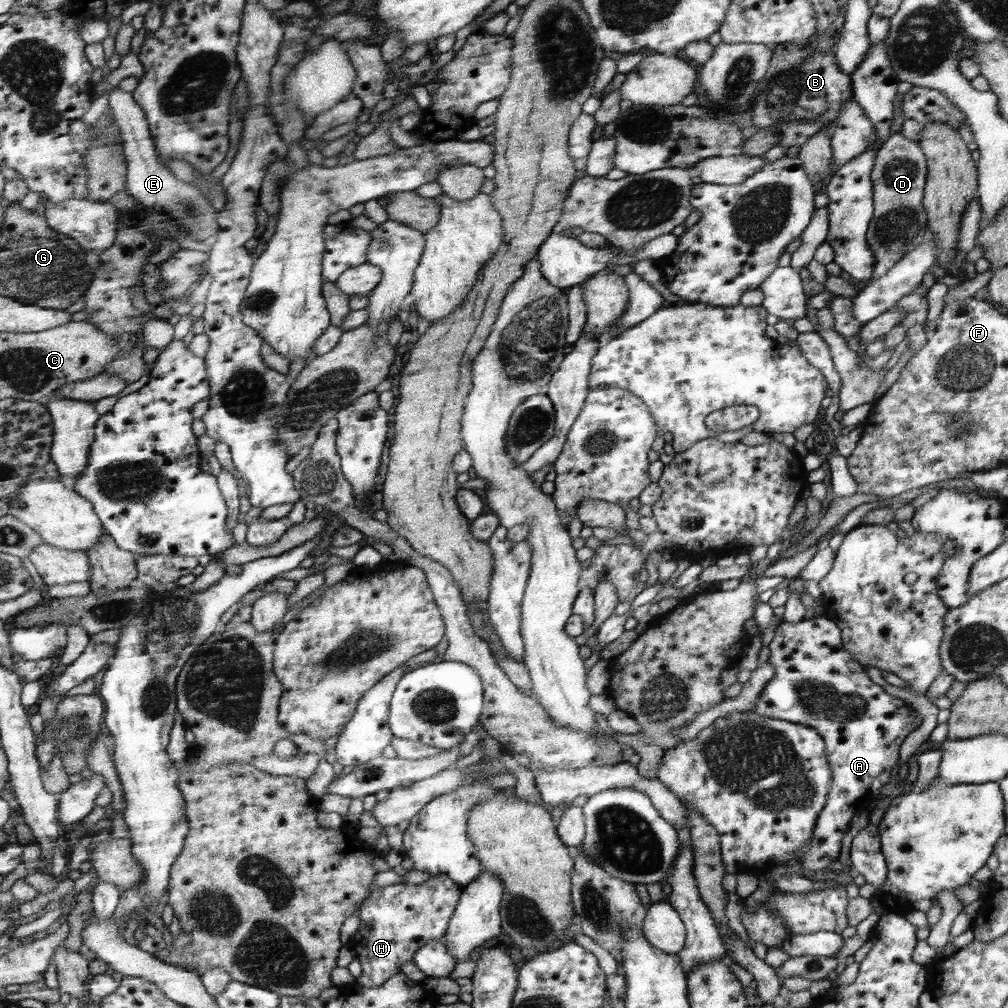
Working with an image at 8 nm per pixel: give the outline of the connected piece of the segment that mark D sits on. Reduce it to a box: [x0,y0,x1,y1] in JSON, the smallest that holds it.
[863,131,928,286]

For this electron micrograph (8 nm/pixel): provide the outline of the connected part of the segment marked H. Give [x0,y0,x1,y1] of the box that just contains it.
[347,875,461,988]

